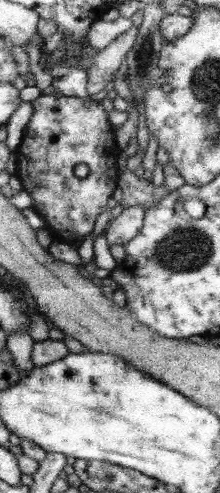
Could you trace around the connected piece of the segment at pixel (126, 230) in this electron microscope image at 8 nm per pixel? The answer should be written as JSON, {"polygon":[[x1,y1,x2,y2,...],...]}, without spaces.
{"polygon":[[143,205,124,208,124,211,116,218,110,219,108,228,103,231,107,244,119,250,128,241,134,239,143,228,145,211]]}

